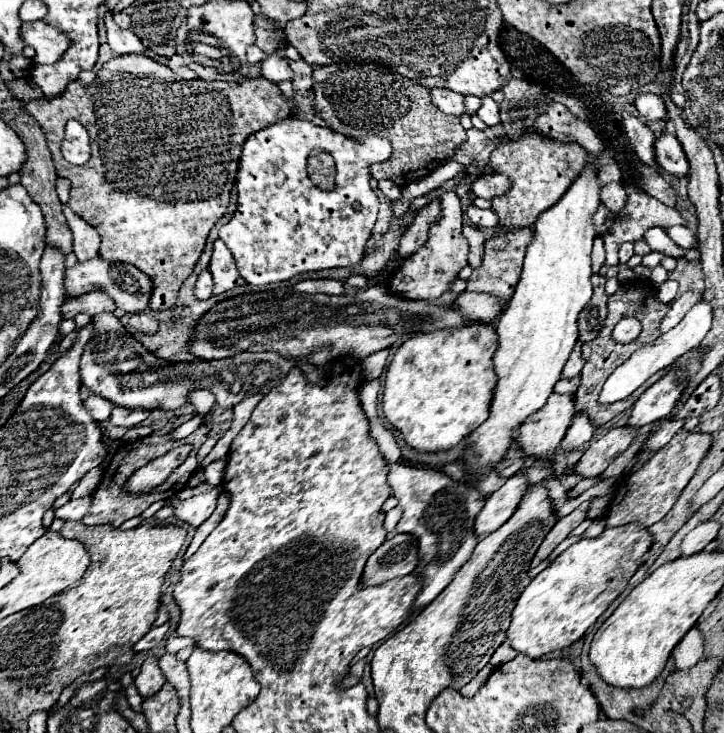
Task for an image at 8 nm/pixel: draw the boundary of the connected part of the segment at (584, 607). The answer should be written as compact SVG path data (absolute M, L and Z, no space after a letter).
M635 523L611 527L595 539L573 543L519 595L507 629L509 645L535 659L545 653L565 649L581 639L611 601L627 587L633 573L641 567L643 555L649 551L651 543L651 533Z

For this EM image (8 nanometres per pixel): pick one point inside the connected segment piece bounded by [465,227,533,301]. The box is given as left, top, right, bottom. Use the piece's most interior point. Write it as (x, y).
(497, 275)

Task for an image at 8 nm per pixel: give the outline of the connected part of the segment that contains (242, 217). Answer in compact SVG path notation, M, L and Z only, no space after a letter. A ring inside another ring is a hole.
M295 115L265 127L263 131L253 133L245 143L237 169L237 209L229 223L225 223L219 231L219 239L233 253L241 277L249 285L269 285L277 281L287 281L297 273L319 271L331 267L353 267L365 255L365 245L371 237L379 199L369 185L369 165L377 161L385 161L391 155L391 145L387 153L387 141L375 135L353 141L341 133L335 133L329 127L313 125L307 119L299 119ZM313 149L323 149L335 159L337 175L335 189L321 191L307 177L307 157Z

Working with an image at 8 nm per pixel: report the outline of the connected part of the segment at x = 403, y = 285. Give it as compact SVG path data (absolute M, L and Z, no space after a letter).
M443 191L439 223L431 225L427 243L419 251L415 251L411 257L403 259L403 263L391 273L387 289L407 299L435 299L443 291L447 291L451 283L457 279L459 269L467 265L469 245L467 245L467 239L461 235L461 225L463 225L463 219L461 219L459 197L453 191Z

